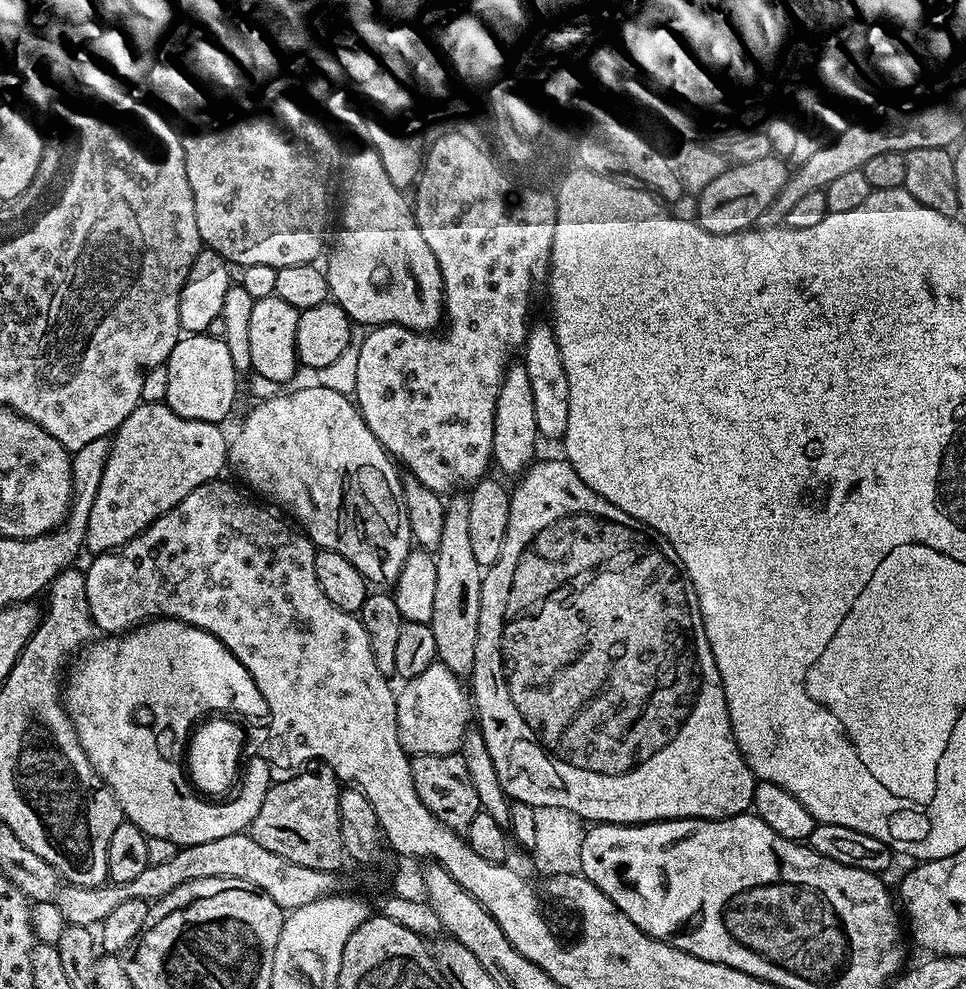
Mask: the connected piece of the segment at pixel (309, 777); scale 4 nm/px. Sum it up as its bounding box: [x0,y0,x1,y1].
[250,770,346,873]

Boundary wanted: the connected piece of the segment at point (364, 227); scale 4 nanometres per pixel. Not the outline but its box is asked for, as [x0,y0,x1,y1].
[326,146,444,332]

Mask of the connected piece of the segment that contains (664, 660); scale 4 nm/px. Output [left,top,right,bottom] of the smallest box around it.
[470,459,758,824]

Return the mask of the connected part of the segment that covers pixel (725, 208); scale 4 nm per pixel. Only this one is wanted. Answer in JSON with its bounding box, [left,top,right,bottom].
[695,154,789,234]

